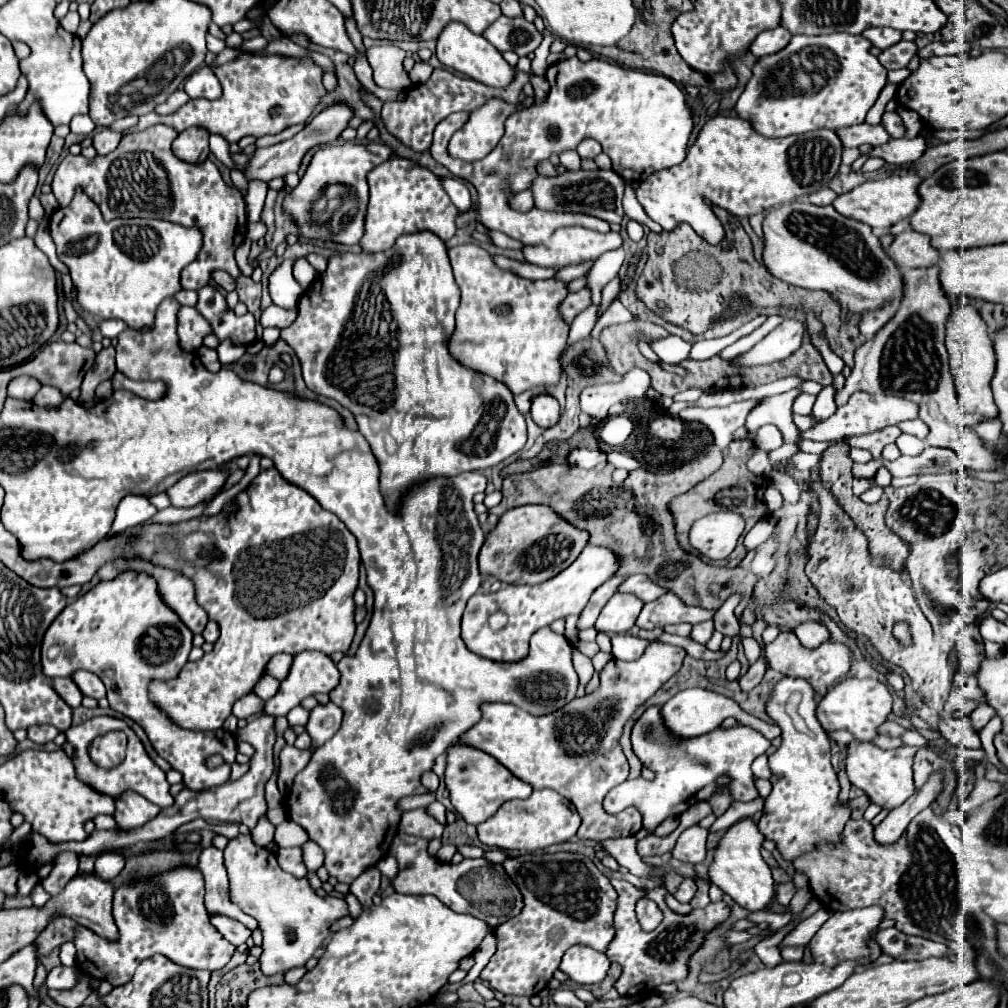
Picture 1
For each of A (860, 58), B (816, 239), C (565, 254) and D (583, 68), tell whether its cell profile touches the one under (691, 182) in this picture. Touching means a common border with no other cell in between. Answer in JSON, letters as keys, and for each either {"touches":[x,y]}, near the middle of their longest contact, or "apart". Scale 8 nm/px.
{"A":{"touches":[781,136]},"B":{"touches":[784,203]},"C":"apart","D":{"touches":[664,168]}}

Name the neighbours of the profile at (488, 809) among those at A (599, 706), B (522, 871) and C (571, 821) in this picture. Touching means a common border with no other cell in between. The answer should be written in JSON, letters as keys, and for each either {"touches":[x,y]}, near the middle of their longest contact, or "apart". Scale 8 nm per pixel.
{"A":{"touches":[499,762]},"B":"apart","C":{"touches":[502,804]}}

